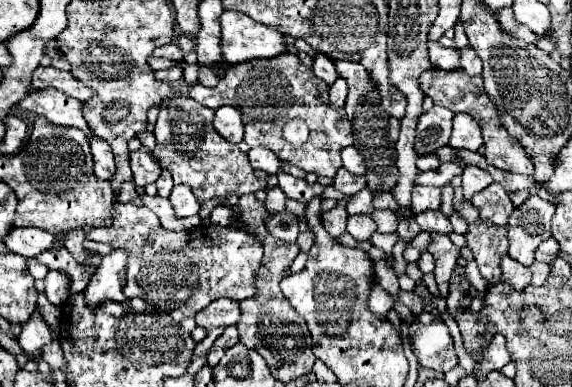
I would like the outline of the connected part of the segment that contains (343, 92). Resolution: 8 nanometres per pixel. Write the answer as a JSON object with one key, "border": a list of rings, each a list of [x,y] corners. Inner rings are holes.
{"border":[[[337,78],[335,84],[329,86],[329,104],[331,104],[331,108],[343,108],[345,98],[347,98],[347,84],[345,84],[345,80]]]}

